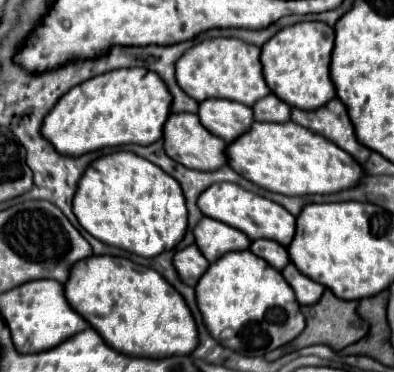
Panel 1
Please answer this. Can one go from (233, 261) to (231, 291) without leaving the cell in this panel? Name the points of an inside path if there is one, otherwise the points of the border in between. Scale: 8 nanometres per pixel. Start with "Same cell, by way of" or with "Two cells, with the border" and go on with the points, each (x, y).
Same cell, by way of (228, 289)

